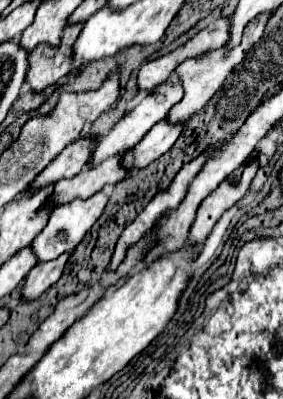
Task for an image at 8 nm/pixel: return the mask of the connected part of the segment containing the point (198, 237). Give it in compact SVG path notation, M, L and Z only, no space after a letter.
M250 162L246 168L244 168L244 174L238 182L222 182L198 208L198 214L196 214L196 220L190 228L190 244L204 244L204 240L208 238L208 234L212 232L214 224L218 222L218 218L228 210L232 208L248 190L252 178L256 176L256 170L258 168L258 162Z

